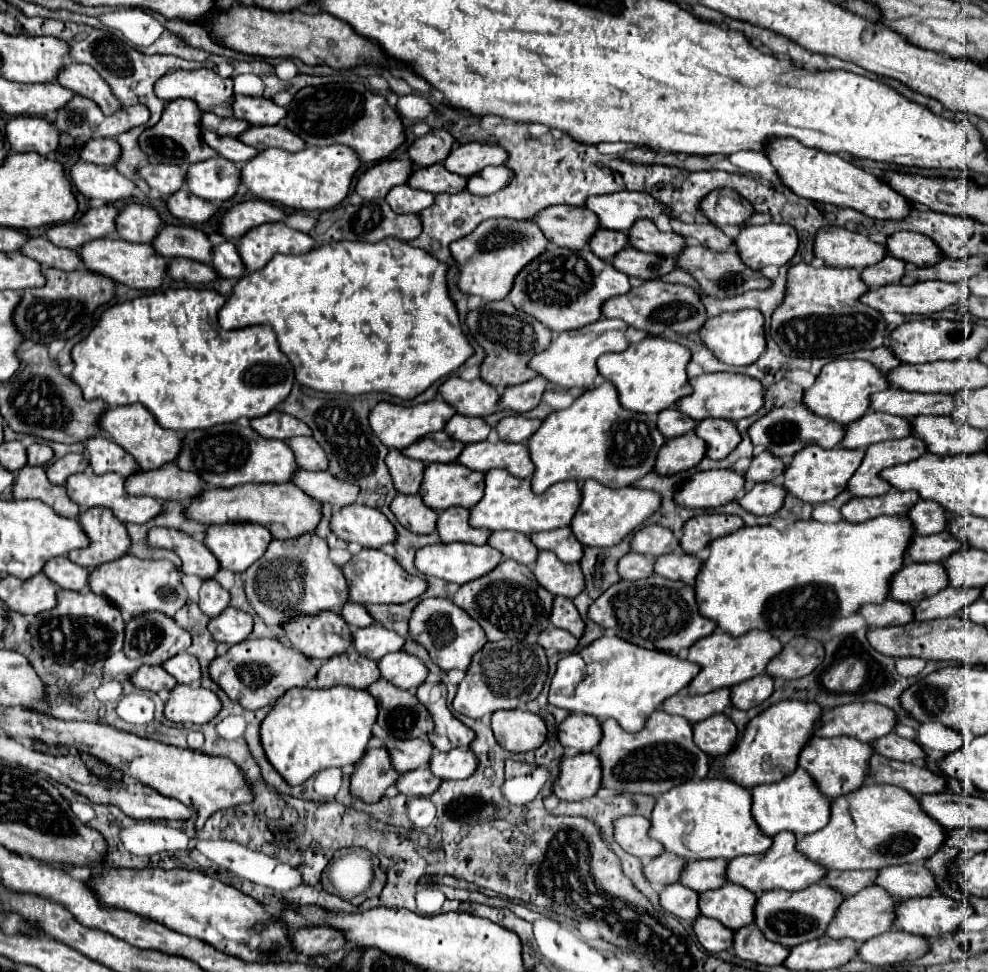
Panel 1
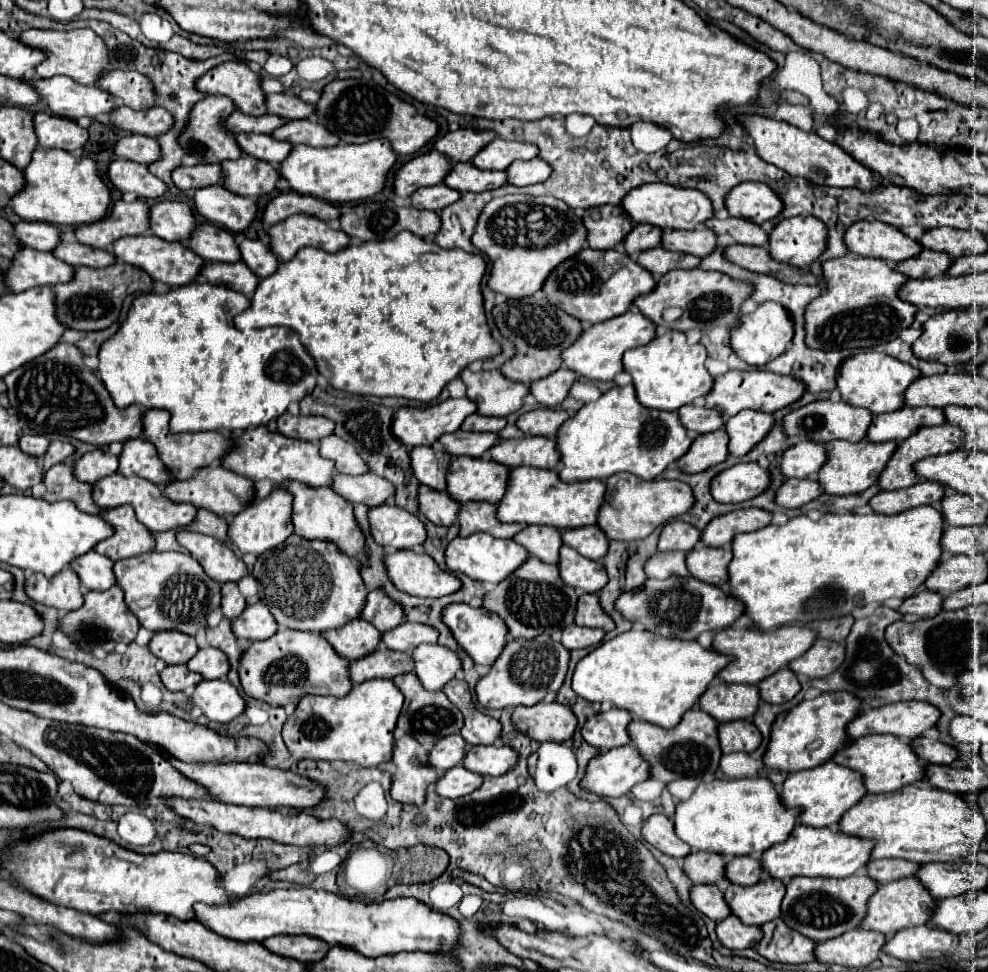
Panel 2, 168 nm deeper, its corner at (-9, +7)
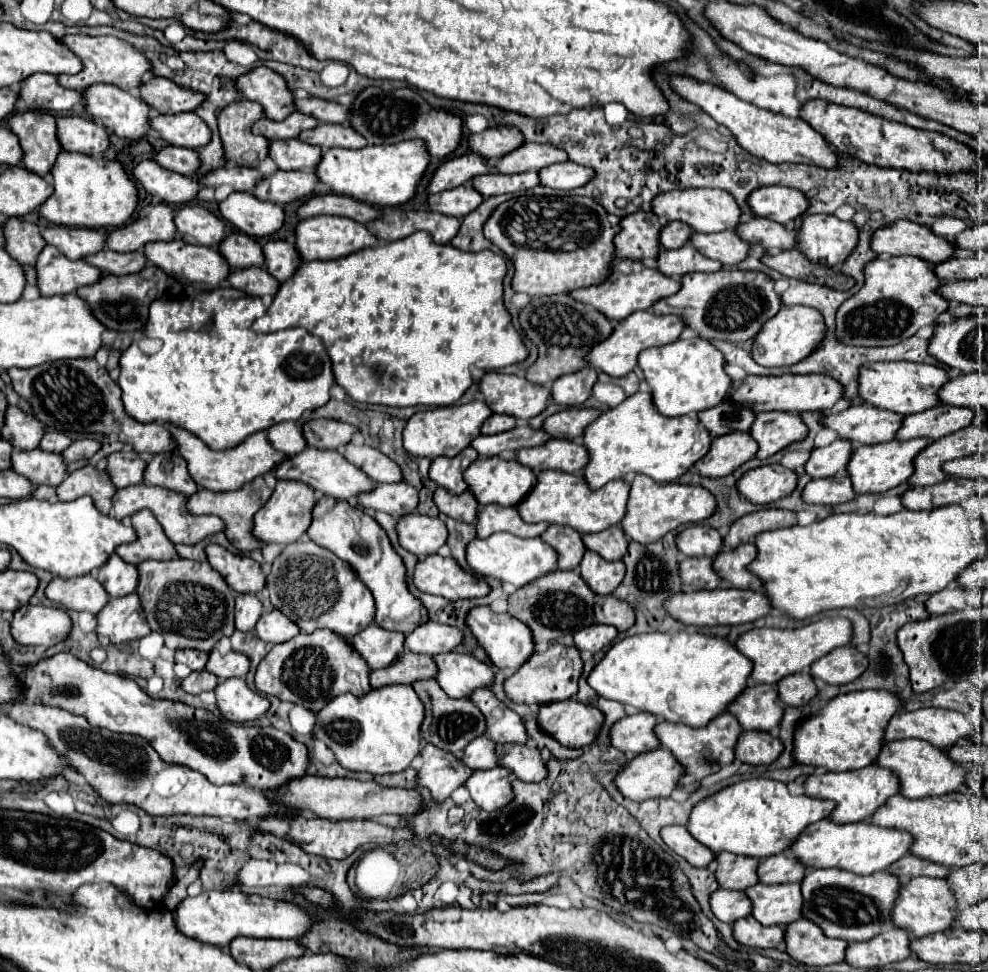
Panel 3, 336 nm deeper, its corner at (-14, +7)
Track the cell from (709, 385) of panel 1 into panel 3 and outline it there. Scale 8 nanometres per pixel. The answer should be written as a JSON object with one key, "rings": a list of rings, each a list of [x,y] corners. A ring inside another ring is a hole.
{"rings":[[[784,374],[784,376],[746,376],[742,382],[732,384],[732,390],[728,394],[728,400],[742,404],[742,406],[754,406],[756,412],[770,412],[770,410],[782,410],[782,412],[806,412],[806,410],[830,410],[838,398],[842,396],[842,386],[824,374]]]}

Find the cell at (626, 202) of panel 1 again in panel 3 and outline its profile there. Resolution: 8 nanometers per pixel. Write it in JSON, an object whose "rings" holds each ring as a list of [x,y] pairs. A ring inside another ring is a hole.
{"rings":[[[688,188],[656,194],[652,200],[652,212],[666,220],[680,220],[688,224],[694,232],[708,232],[708,234],[732,230],[736,228],[740,218],[740,208],[736,206],[734,198],[724,190],[712,190],[712,188]]]}

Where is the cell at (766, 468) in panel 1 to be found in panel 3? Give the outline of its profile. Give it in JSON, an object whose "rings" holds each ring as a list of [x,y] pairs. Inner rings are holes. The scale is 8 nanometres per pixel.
{"rings":[[[836,440],[828,446],[814,448],[808,462],[806,462],[806,474],[810,478],[826,478],[842,472],[846,468],[846,458],[850,458],[852,444],[848,440]]]}

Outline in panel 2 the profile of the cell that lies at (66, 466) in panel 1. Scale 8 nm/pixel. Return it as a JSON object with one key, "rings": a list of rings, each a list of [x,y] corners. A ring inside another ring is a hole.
{"rings":[[[93,450],[87,452],[81,460],[75,462],[75,476],[81,482],[97,482],[109,474],[117,472],[117,456],[109,454],[107,450]]]}

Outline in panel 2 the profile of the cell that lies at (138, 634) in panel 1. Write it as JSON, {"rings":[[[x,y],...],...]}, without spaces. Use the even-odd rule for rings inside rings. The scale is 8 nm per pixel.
{"rings":[[[169,630],[169,632],[157,632],[149,644],[151,652],[165,660],[167,664],[187,664],[189,658],[197,652],[197,642],[193,636]]]}

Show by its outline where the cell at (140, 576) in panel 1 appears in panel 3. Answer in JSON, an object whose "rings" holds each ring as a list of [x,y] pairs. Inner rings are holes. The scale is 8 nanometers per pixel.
{"rings":[[[172,558],[172,560],[146,560],[138,564],[138,588],[136,594],[140,596],[146,622],[152,630],[164,636],[164,642],[170,650],[178,648],[198,648],[210,652],[214,642],[222,636],[230,636],[234,632],[234,596],[222,576],[208,566],[208,562],[196,562],[186,558]]]}

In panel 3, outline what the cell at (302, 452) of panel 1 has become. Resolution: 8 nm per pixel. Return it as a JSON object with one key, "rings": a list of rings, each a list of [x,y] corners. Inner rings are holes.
{"rings":[[[350,442],[342,454],[348,462],[360,468],[368,478],[374,478],[374,482],[400,482],[402,480],[398,464],[390,460],[386,454],[382,454],[380,450],[374,450],[372,446]]]}

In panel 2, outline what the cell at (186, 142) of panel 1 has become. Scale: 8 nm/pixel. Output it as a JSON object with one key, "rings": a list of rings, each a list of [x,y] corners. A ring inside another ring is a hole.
{"rings":[[[207,96],[205,100],[197,102],[191,116],[189,126],[181,136],[181,146],[187,150],[187,166],[195,164],[213,164],[213,162],[225,162],[225,160],[237,160],[243,156],[241,146],[237,144],[237,134],[225,130],[225,118],[233,114],[237,106],[227,96]]]}

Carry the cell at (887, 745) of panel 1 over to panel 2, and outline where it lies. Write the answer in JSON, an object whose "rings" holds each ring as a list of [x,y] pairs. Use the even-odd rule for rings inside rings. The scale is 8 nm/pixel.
{"rings":[[[919,736],[915,740],[915,754],[919,754],[919,758],[923,758],[925,762],[941,764],[941,766],[949,766],[959,758],[959,752],[953,746],[925,736]]]}

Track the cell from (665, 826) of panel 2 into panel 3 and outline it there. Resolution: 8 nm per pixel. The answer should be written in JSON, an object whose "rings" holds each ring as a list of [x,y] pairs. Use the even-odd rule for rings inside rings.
{"rings":[[[664,826],[660,830],[660,836],[664,840],[664,844],[676,852],[678,856],[682,856],[684,860],[688,860],[692,866],[708,866],[714,860],[714,852],[710,852],[706,846],[702,846],[698,840],[694,840],[690,836],[690,832],[686,830],[686,826]]]}

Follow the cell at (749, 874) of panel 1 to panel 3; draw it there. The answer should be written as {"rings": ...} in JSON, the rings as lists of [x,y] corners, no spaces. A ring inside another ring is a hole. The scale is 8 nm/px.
{"rings":[[[822,820],[810,824],[790,846],[788,850],[798,858],[800,864],[812,868],[840,868],[860,876],[878,872],[888,868],[892,862],[908,854],[912,844],[912,836],[894,830],[894,828],[880,828],[870,822],[854,822],[854,824],[834,824],[832,820]]]}

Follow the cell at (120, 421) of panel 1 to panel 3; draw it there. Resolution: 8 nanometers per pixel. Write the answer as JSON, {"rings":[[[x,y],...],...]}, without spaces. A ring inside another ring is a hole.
{"rings":[[[168,424],[168,430],[172,434],[172,438],[176,440],[176,452],[186,460],[188,464],[188,472],[190,478],[206,490],[214,490],[214,492],[226,492],[226,490],[238,490],[242,484],[250,482],[256,476],[268,474],[274,466],[278,466],[278,462],[282,462],[286,458],[284,452],[278,452],[270,446],[270,442],[266,440],[266,434],[258,432],[258,434],[250,434],[250,438],[246,438],[244,442],[240,442],[238,446],[230,448],[230,450],[212,450],[208,448],[200,438],[194,438],[190,432],[176,428],[174,424]]]}

